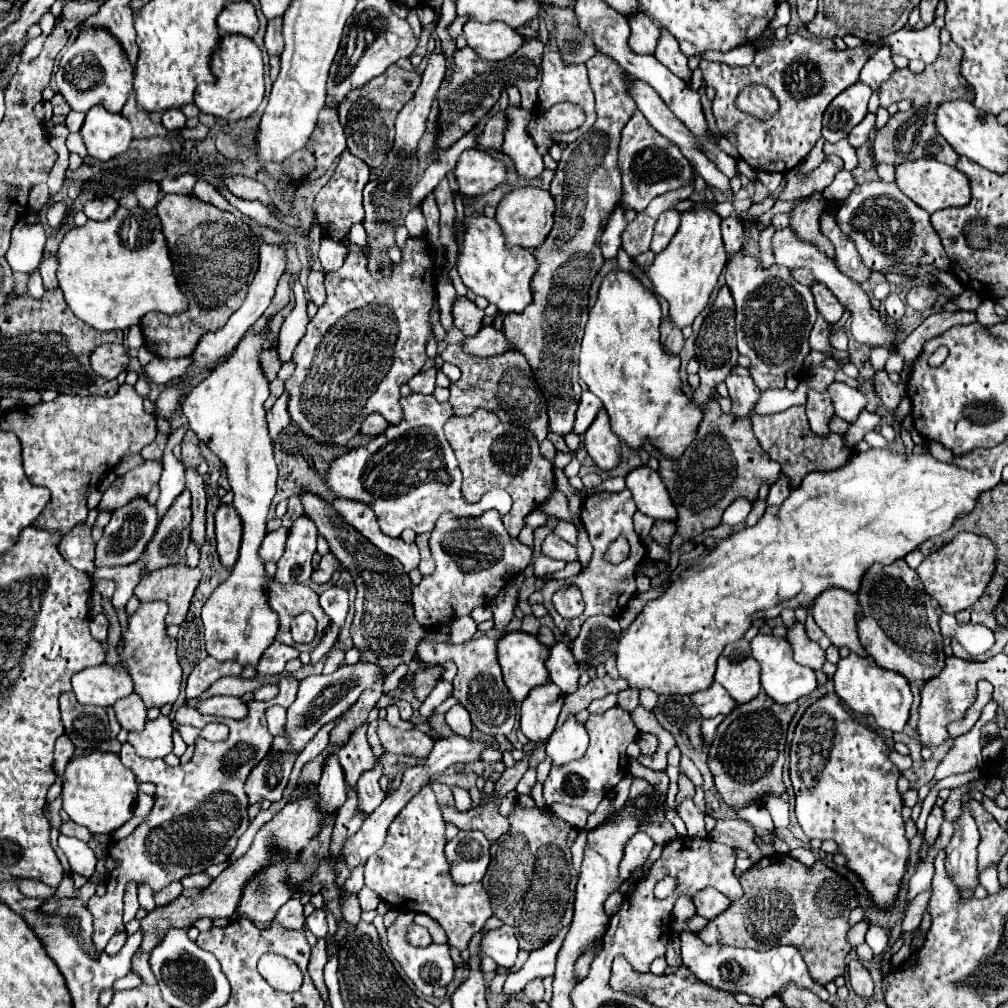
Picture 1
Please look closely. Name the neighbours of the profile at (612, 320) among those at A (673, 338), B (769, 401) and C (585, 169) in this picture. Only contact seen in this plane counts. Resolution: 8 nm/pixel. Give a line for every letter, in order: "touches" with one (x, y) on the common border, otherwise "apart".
A: touches (662, 345)
B: apart
C: touches (580, 344)

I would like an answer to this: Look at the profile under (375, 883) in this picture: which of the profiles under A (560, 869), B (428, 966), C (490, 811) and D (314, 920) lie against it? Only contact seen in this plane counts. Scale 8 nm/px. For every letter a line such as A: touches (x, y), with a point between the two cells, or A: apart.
A: touches (488, 897)
B: touches (407, 910)
C: touches (437, 802)
D: apart

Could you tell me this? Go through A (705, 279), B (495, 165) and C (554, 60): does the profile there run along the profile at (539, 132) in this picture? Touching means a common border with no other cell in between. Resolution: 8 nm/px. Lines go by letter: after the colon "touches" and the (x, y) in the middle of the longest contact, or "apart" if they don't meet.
A: apart
B: apart
C: touches (573, 103)

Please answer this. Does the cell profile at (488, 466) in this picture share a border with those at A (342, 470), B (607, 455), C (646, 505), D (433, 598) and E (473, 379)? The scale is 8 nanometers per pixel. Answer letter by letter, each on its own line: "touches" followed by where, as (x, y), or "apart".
A: touches (462, 476)
B: apart
C: apart
D: touches (506, 529)
E: touches (501, 421)

